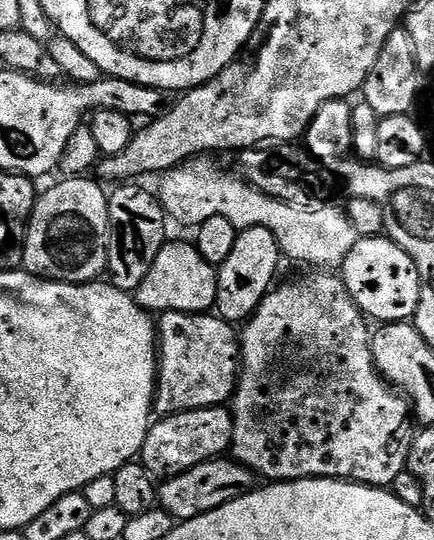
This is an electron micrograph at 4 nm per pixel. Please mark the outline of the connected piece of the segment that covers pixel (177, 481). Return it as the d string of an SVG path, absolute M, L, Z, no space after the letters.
M231 458L207 460L177 476L169 476L159 485L158 504L178 522L192 520L203 512L226 506L234 498L242 498L247 492L257 487L258 477L246 466L236 463Z

